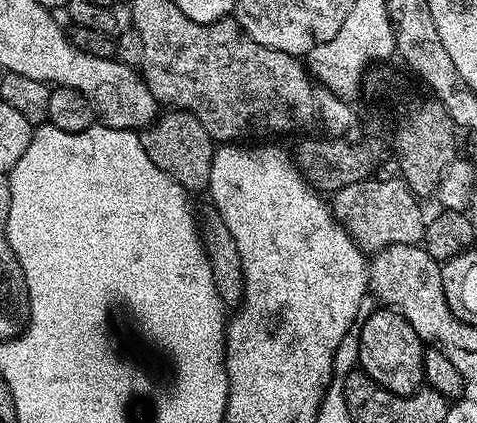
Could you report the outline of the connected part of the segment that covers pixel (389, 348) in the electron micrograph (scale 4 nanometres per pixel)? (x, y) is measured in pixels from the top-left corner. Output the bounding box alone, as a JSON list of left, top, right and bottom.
[357,307,426,396]

